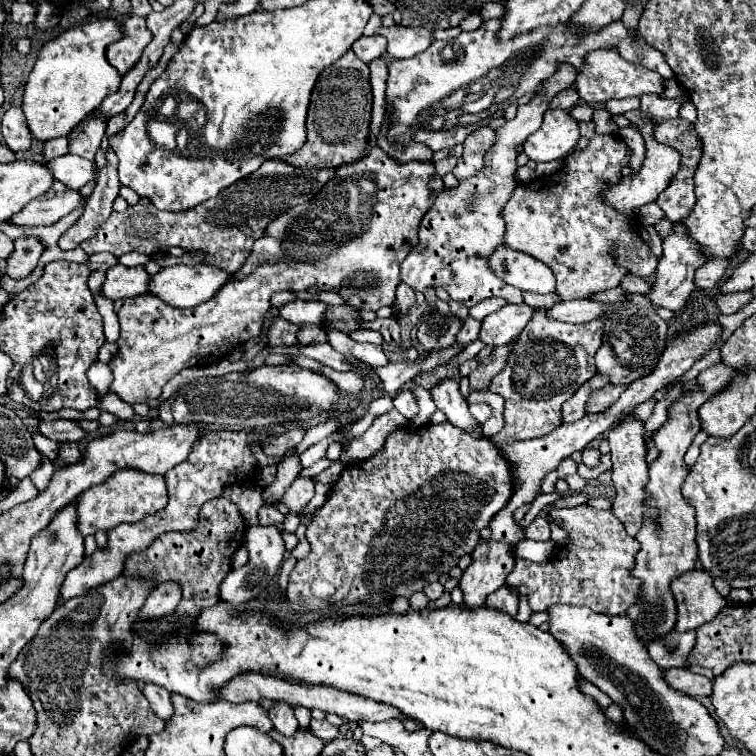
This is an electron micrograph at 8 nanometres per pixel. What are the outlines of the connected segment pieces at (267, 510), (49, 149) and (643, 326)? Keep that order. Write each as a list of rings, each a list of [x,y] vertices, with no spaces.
[[[263,505],[261,509],[259,509],[259,523],[261,525],[277,525],[277,523],[281,523],[285,517],[283,517],[283,513],[275,507],[275,505]]]
[[[67,137],[51,139],[45,143],[45,159],[53,159],[53,157],[59,157],[65,153],[67,153]]]
[[[629,295],[621,301],[617,311],[605,319],[603,347],[595,355],[595,365],[599,373],[611,377],[613,385],[629,385],[649,375],[657,365],[667,345],[667,323],[657,317],[655,309],[645,295]]]

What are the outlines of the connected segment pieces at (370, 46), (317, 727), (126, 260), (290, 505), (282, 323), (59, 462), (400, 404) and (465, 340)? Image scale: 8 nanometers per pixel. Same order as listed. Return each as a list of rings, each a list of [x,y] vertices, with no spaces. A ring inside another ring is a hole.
[[[363,35],[357,39],[357,43],[353,43],[353,51],[365,63],[373,61],[375,57],[381,57],[385,49],[387,49],[387,39],[383,39],[381,35],[369,35],[369,37]]]
[[[311,721],[311,733],[323,741],[333,741],[339,735],[339,729],[329,721]]]
[[[127,253],[127,255],[121,255],[119,257],[119,263],[121,265],[127,265],[127,267],[137,267],[137,265],[145,265],[149,263],[151,257],[149,255],[141,255],[141,253]]]
[[[297,477],[285,491],[281,503],[289,509],[289,513],[301,515],[307,503],[313,499],[313,481]]]
[[[277,317],[267,333],[269,345],[293,345],[297,341],[297,331],[299,331],[299,325],[293,325],[293,323]]]
[[[63,441],[59,445],[59,451],[57,451],[57,459],[53,461],[53,467],[55,471],[59,471],[61,467],[67,467],[67,465],[75,465],[83,461],[83,453],[79,449],[77,443],[71,443],[71,441]]]
[[[403,389],[399,391],[395,397],[393,397],[393,407],[407,419],[413,419],[419,411],[419,405],[417,405],[417,399],[413,395],[413,391],[409,389]]]
[[[465,319],[465,323],[463,323],[463,327],[461,327],[461,331],[457,333],[457,345],[463,345],[463,347],[467,347],[469,343],[473,343],[475,339],[477,339],[477,335],[479,335],[479,327],[481,327],[481,321],[475,321],[475,319]]]

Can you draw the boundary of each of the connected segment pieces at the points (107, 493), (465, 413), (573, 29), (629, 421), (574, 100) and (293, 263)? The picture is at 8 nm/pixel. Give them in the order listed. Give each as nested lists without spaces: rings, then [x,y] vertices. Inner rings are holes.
[[[121,469],[115,471],[105,483],[97,487],[89,487],[77,497],[77,513],[79,513],[79,531],[83,535],[95,533],[99,529],[111,531],[119,523],[135,523],[141,521],[149,513],[157,513],[167,503],[167,487],[165,477],[149,475],[137,469]]]
[[[445,379],[439,385],[435,385],[431,389],[433,401],[437,405],[439,411],[443,411],[447,415],[447,419],[461,429],[463,433],[471,433],[471,431],[479,431],[481,425],[477,423],[477,419],[473,419],[473,415],[469,413],[469,405],[463,399],[459,385],[455,379]]]
[[[503,17],[489,19],[479,29],[467,31],[467,33],[463,31],[453,41],[435,41],[427,51],[423,51],[417,57],[395,59],[393,63],[389,63],[389,67],[387,67],[389,79],[387,79],[387,97],[385,99],[387,99],[387,119],[389,119],[387,141],[391,145],[407,145],[409,141],[417,141],[417,143],[427,145],[433,151],[451,149],[451,147],[463,143],[465,137],[469,133],[473,133],[475,129],[489,125],[491,121],[503,117],[505,109],[513,101],[523,97],[525,93],[539,91],[543,81],[549,81],[557,73],[557,67],[561,63],[569,63],[579,73],[581,65],[585,63],[585,57],[591,49],[613,49],[613,47],[617,47],[621,57],[627,59],[629,63],[653,69],[653,71],[661,73],[665,79],[675,77],[673,69],[665,61],[665,55],[661,55],[661,51],[653,49],[639,33],[631,35],[621,19],[609,23],[607,27],[601,27],[599,31],[589,31],[583,27],[579,27],[579,31],[577,31],[577,25],[571,25],[571,23],[563,23],[561,27],[537,27],[529,33],[515,35],[507,41],[499,39],[501,25],[503,25]],[[445,45],[451,45],[455,51],[455,57],[451,61],[445,61],[441,57],[441,51]]]
[[[629,413],[617,423],[617,427],[613,427],[607,433],[607,439],[611,445],[611,457],[613,457],[611,473],[613,473],[613,483],[617,489],[611,511],[625,525],[625,531],[631,537],[635,537],[639,533],[645,515],[649,515],[649,517],[655,515],[655,511],[645,511],[645,507],[643,507],[643,501],[647,497],[647,493],[643,491],[643,487],[647,483],[647,461],[645,461],[647,445],[643,441],[643,427],[645,427],[645,423],[641,419],[637,419],[633,413]]]
[[[569,87],[569,89],[557,93],[557,95],[551,99],[549,109],[565,109],[565,111],[567,111],[567,109],[575,107],[577,103],[579,103],[579,93],[577,93],[575,87]]]
[[[373,147],[361,161],[337,167],[335,177],[309,203],[289,209],[267,225],[265,233],[253,245],[253,255],[245,261],[245,267],[207,303],[177,309],[153,293],[123,299],[123,307],[117,313],[121,323],[121,335],[117,339],[119,353],[109,363],[115,377],[111,391],[127,403],[149,403],[161,395],[163,385],[181,369],[207,367],[227,359],[233,349],[263,333],[265,317],[271,309],[271,295],[279,291],[309,291],[317,287],[319,291],[337,293],[347,305],[359,311],[379,311],[383,305],[393,305],[395,289],[401,283],[399,263],[417,245],[419,223],[441,191],[443,179],[431,161],[399,163],[381,147]]]

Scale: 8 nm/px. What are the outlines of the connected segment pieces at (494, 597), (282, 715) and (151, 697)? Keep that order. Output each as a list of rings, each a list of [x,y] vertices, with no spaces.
[[[503,585],[503,587],[499,587],[497,591],[493,591],[493,593],[487,597],[485,605],[491,607],[491,609],[503,611],[503,613],[509,613],[509,615],[515,617],[515,613],[517,613],[517,597],[519,597],[519,595],[517,595],[515,587]]]
[[[277,703],[273,709],[269,709],[269,717],[281,735],[295,735],[299,731],[299,721],[287,703]]]
[[[149,683],[149,685],[143,687],[143,693],[145,693],[145,697],[147,697],[151,709],[153,709],[163,721],[169,721],[169,719],[173,717],[175,711],[173,711],[173,703],[171,703],[169,691],[165,691],[165,689],[161,689],[161,687]]]

